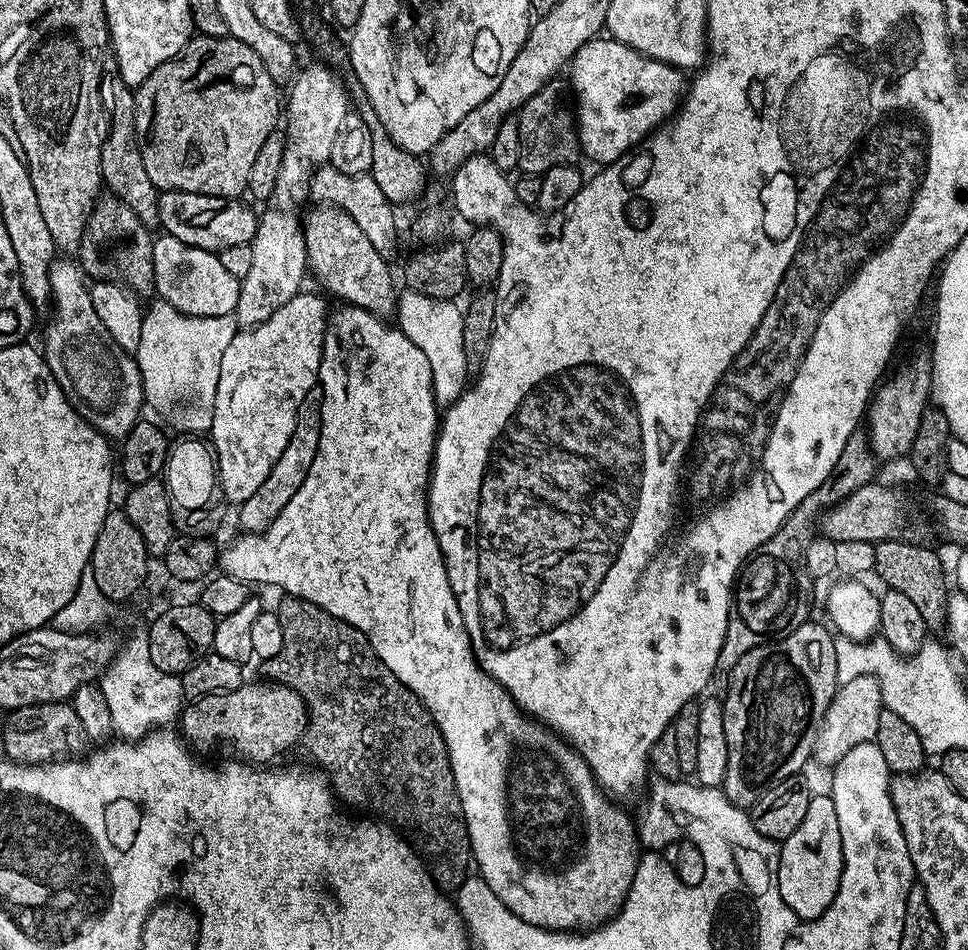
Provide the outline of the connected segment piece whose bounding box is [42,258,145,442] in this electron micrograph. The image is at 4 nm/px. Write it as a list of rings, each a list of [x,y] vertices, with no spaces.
[[[57,258],[52,261],[52,268],[48,272],[50,278],[50,309],[52,308],[52,321],[44,328],[44,344],[42,343],[42,355],[44,363],[47,364],[62,394],[74,406],[77,414],[83,418],[90,426],[94,426],[109,441],[123,441],[126,434],[136,421],[141,419],[140,408],[145,407],[143,394],[143,382],[140,377],[139,366],[129,353],[126,353],[112,341],[106,326],[102,326],[102,318],[94,314],[94,302],[89,285],[84,285],[85,277],[81,269],[75,263],[72,264],[68,258]]]

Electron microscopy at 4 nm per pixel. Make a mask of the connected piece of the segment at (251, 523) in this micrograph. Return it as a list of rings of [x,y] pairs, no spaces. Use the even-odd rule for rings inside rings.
[[[313,390],[300,403],[296,411],[294,434],[290,434],[290,442],[286,442],[286,450],[282,450],[282,458],[274,462],[274,470],[266,474],[266,482],[262,482],[262,486],[258,486],[258,490],[254,490],[254,494],[250,494],[250,498],[246,498],[246,502],[239,505],[240,524],[244,527],[241,529],[245,533],[255,534],[266,531],[270,522],[278,518],[282,506],[286,506],[286,502],[290,502],[290,498],[298,494],[298,486],[306,482],[306,474],[310,474],[310,466],[314,466],[314,454],[318,454],[318,442],[322,434],[320,397],[321,393]]]

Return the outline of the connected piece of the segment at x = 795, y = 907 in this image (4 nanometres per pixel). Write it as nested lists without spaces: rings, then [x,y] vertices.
[[[813,795],[810,806],[806,810],[798,830],[790,834],[780,845],[780,861],[778,862],[778,890],[782,894],[782,902],[790,906],[797,921],[807,922],[816,920],[834,902],[834,894],[838,894],[838,886],[844,869],[842,858],[842,830],[838,830],[838,813],[834,810],[831,795]]]

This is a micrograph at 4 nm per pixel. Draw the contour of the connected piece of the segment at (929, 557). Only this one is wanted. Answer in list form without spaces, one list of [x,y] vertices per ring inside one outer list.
[[[908,538],[881,540],[875,550],[875,575],[880,575],[891,591],[906,594],[906,598],[914,602],[929,630],[943,629],[948,619],[949,577],[948,580],[944,577],[944,564],[930,549],[920,544],[911,544],[910,541]]]

